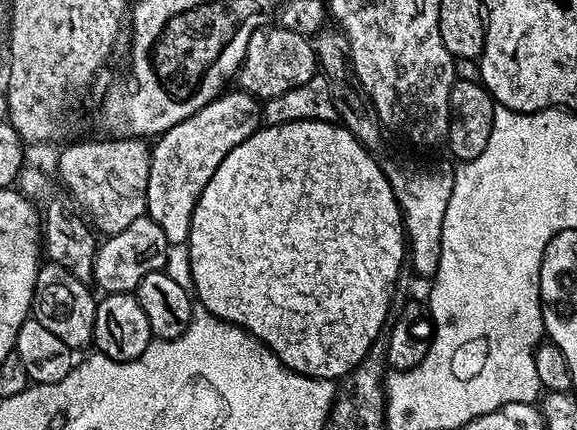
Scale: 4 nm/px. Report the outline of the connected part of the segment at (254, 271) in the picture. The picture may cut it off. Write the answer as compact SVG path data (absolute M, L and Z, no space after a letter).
M312 119L306 123L286 123L272 127L263 125L247 140L237 145L217 166L213 177L210 177L209 183L205 185L196 208L193 209L185 250L189 264L189 283L193 288L194 298L202 310L225 320L226 323L244 327L249 334L256 335L290 371L314 379L339 381L362 359L372 354L374 347L371 346L374 345L379 330L380 335L384 330L392 292L387 287L386 289L379 287L378 279L390 284L398 277L398 271L405 262L405 236L399 202L389 185L387 174L383 172L377 159L375 163L376 156L364 148L346 127L335 126L334 122L318 123Z

